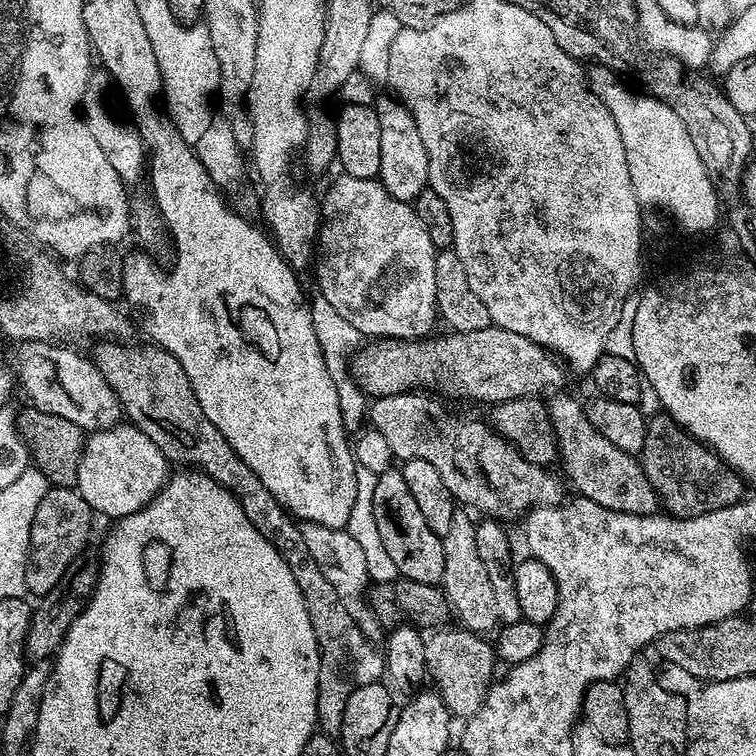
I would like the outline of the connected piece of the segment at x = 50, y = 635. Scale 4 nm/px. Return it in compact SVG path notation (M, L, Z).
M81 554L72 563L70 570L66 570L66 574L62 574L62 582L58 582L58 586L54 586L54 590L50 590L50 594L41 596L35 601L30 618L30 630L26 634L24 643L24 651L29 661L52 660L59 652L74 618L78 618L80 611L87 606L88 599L91 598L92 592L96 588L96 580L100 576L99 559L95 555L88 555Z

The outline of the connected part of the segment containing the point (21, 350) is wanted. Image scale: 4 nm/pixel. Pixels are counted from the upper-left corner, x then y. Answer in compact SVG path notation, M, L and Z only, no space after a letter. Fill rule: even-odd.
M25 340L17 343L14 376L19 387L29 396L31 407L46 414L58 414L66 422L85 430L110 429L122 420L120 399L110 390L110 382L102 378L91 359L79 356L56 342Z

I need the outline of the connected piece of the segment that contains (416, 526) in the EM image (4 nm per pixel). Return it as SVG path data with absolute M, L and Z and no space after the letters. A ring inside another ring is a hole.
M388 467L378 475L377 486L374 487L374 522L378 522L378 535L386 545L386 554L390 554L397 573L403 579L423 584L441 583L444 569L443 539L434 534L430 526L426 526L426 518L422 518L422 510L418 510L399 467Z

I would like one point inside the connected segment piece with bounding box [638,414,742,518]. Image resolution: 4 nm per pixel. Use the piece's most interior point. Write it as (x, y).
(688, 477)

